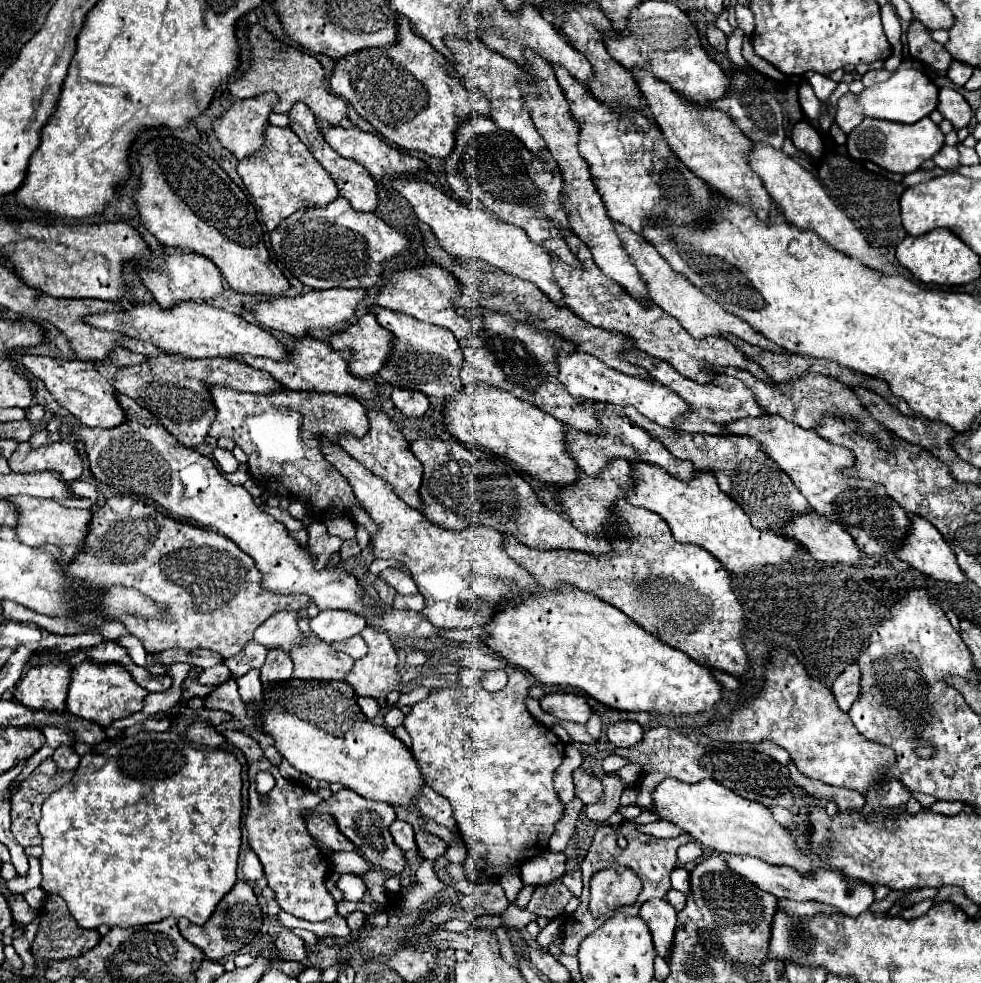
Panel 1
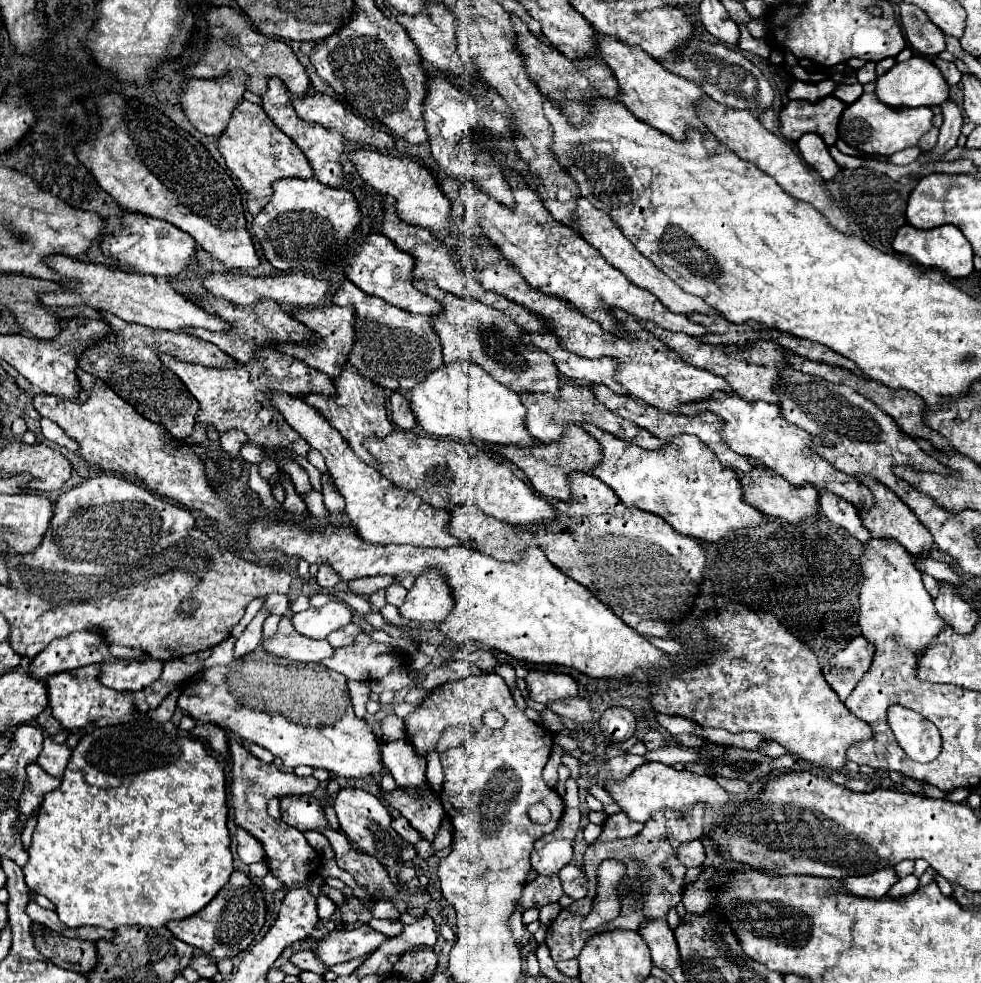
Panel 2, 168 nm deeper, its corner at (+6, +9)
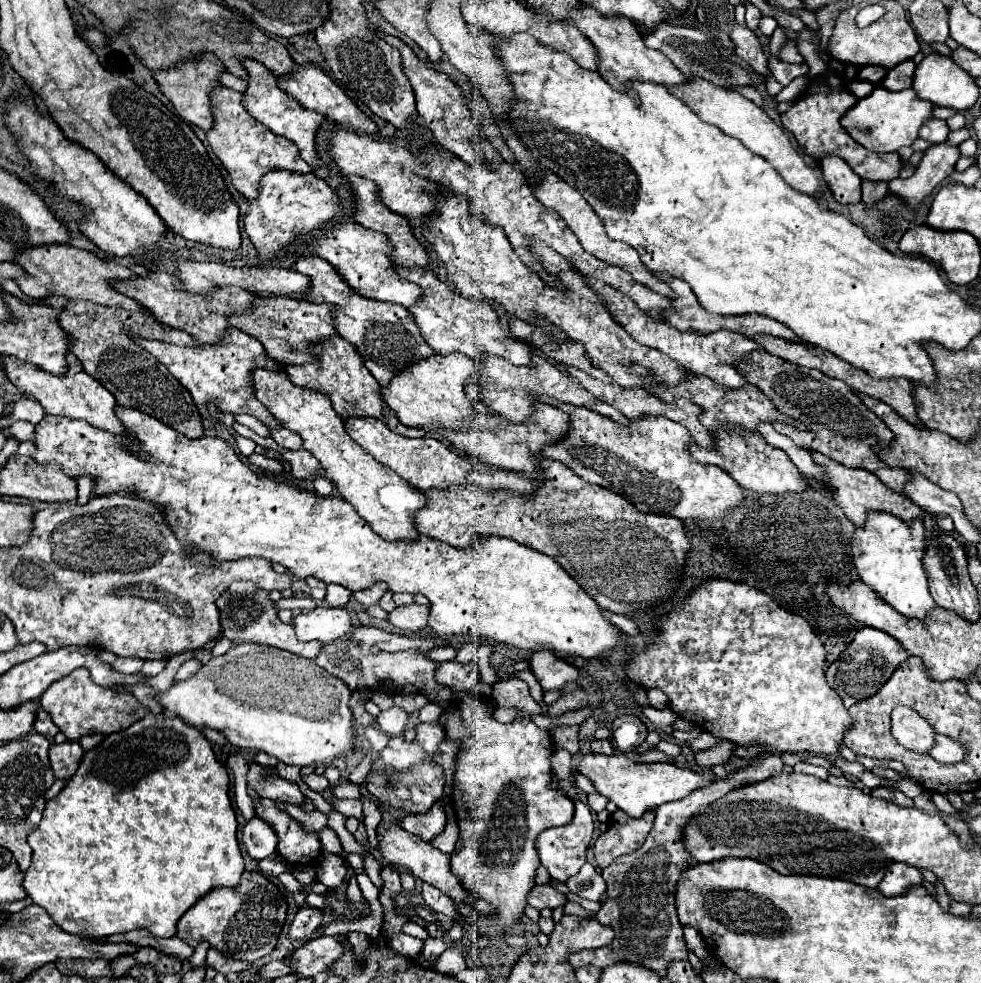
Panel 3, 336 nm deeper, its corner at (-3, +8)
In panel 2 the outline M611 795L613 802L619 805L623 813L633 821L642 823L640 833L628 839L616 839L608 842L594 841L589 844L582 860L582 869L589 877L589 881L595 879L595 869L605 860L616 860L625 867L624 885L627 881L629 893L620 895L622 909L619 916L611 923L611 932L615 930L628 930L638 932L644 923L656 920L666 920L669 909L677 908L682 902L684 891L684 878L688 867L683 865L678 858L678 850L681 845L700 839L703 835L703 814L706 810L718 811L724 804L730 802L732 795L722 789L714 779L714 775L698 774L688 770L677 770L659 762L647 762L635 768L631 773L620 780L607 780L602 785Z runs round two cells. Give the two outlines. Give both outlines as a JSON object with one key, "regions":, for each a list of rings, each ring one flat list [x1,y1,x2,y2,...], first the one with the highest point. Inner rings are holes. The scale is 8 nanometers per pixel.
{"regions":[[[647,762,635,768,620,780,607,780,602,785,611,795,613,802,619,805,623,813,633,821,645,824,654,812,672,810,689,814,694,804,703,804,706,810,718,811,730,802,732,795,722,789,714,779,714,775,698,774,688,770,677,770,659,762]],[[696,803,689,814,672,810,654,812,642,826,641,832,628,839,616,839,608,842,594,841,589,844,582,860,582,869,589,877,595,879,595,869,605,860,616,860,625,867,624,885,627,881,629,893,620,895,622,909,619,916,611,923,611,932,628,930,638,932,644,923,656,920,666,920,669,909,677,908,682,902,684,878,688,867,678,858,681,845,700,839,703,835,703,814,706,808]]]}

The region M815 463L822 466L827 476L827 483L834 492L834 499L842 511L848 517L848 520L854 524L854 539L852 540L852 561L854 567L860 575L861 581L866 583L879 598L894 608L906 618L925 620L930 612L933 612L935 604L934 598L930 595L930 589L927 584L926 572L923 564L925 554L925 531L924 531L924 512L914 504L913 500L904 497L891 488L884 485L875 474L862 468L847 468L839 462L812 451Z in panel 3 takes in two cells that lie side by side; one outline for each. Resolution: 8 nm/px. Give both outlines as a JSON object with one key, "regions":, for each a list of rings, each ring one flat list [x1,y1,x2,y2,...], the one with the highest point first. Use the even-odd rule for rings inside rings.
{"regions":[[[812,451,812,455,815,463,823,467,827,483,834,492,836,503,842,507,842,511,855,527,863,527,870,512,887,512,887,514,893,514,906,523,914,522,914,519,924,520,923,508,919,508,913,500,909,500,909,498,888,488,875,474,862,468,847,468,820,452]],[[870,512,866,524,856,527,852,540,852,561,860,575,879,598,906,618,925,620,933,612,934,598,930,595,923,564,925,554,924,523,919,519,906,523,887,512]]]}

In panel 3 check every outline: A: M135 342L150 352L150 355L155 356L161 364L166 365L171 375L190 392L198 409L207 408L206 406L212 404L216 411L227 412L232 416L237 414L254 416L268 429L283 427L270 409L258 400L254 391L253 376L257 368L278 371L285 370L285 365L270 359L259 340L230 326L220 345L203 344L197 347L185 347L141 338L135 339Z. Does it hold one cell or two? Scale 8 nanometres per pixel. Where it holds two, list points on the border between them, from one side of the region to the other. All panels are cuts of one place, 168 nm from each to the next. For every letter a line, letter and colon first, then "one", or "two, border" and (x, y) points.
A: one

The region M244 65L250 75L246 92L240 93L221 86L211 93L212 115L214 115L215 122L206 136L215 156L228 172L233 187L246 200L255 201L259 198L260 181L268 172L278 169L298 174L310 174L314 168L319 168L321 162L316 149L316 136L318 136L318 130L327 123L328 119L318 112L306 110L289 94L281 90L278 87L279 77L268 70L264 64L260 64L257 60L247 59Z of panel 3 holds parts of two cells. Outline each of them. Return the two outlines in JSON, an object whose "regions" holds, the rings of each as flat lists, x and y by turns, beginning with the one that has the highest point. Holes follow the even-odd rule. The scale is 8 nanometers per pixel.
{"regions":[[[247,59,244,61,244,65,245,70,250,75,249,81,247,81,246,92,243,92,243,103,247,113,268,127,274,134,284,136,284,138,294,142,300,151,301,158,312,169,319,168,321,162,316,149,316,136,318,136,318,130,327,123,328,119,326,119,326,116,313,112,313,110,306,110,296,100,293,100,289,94,281,90,278,87,279,77,268,70,264,64,260,64,257,60]],[[225,86,218,87,211,93,211,104,215,122,213,128,206,134,208,143,228,172,231,184,246,200,255,201,259,198,260,181,263,176,274,169,297,172,298,174,310,174,312,172,313,169,301,158,300,151,294,142,284,138,284,136,274,134,268,127,247,113,243,103,243,93]]]}

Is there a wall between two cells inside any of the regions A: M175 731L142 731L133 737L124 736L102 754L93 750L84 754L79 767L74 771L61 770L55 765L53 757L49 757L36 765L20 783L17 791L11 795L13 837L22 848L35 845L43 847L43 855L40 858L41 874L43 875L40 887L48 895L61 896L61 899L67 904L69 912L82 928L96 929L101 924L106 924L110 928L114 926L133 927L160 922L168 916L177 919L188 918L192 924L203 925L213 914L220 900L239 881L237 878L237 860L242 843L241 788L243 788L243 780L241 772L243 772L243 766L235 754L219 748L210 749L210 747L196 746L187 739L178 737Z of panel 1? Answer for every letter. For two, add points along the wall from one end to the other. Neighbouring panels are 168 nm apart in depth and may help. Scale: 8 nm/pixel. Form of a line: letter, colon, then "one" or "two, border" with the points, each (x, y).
A: two, border (74, 771), (71, 778), (42, 804), (37, 825), (41, 844)

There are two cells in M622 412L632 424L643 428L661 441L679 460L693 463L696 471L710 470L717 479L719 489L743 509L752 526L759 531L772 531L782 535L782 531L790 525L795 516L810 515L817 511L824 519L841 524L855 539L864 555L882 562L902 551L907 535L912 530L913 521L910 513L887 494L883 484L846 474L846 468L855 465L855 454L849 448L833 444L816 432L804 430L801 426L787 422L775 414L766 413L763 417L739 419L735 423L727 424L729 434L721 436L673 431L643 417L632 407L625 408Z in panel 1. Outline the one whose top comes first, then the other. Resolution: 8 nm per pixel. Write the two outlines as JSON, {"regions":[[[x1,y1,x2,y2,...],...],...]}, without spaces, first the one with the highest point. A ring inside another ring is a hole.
{"regions":[[[632,407,625,408,622,412,632,424,643,428,661,441,663,446,679,460,693,463,696,471,710,470,717,479,719,489,743,509,757,530,772,531,782,535,782,531,790,525,795,516,814,513,814,508,795,486,791,477,779,468,766,452,763,452,762,445,755,438,736,434,692,435,659,426]],[[766,413,763,417,739,419,735,423,727,424,726,429,729,434,749,436,759,441,763,452,766,452,779,468,787,472,814,511,817,511,824,519,831,520,832,523,841,524,845,531,855,539,855,543,861,548,864,555,882,562,886,558,896,555,898,551,902,551,907,535,913,527,910,513,907,513,906,508,902,508,887,494,887,489,883,487,883,484,846,474,846,468,855,465,855,454,849,448,833,444,817,435,816,432,804,430,801,426,787,422,775,414]]]}

